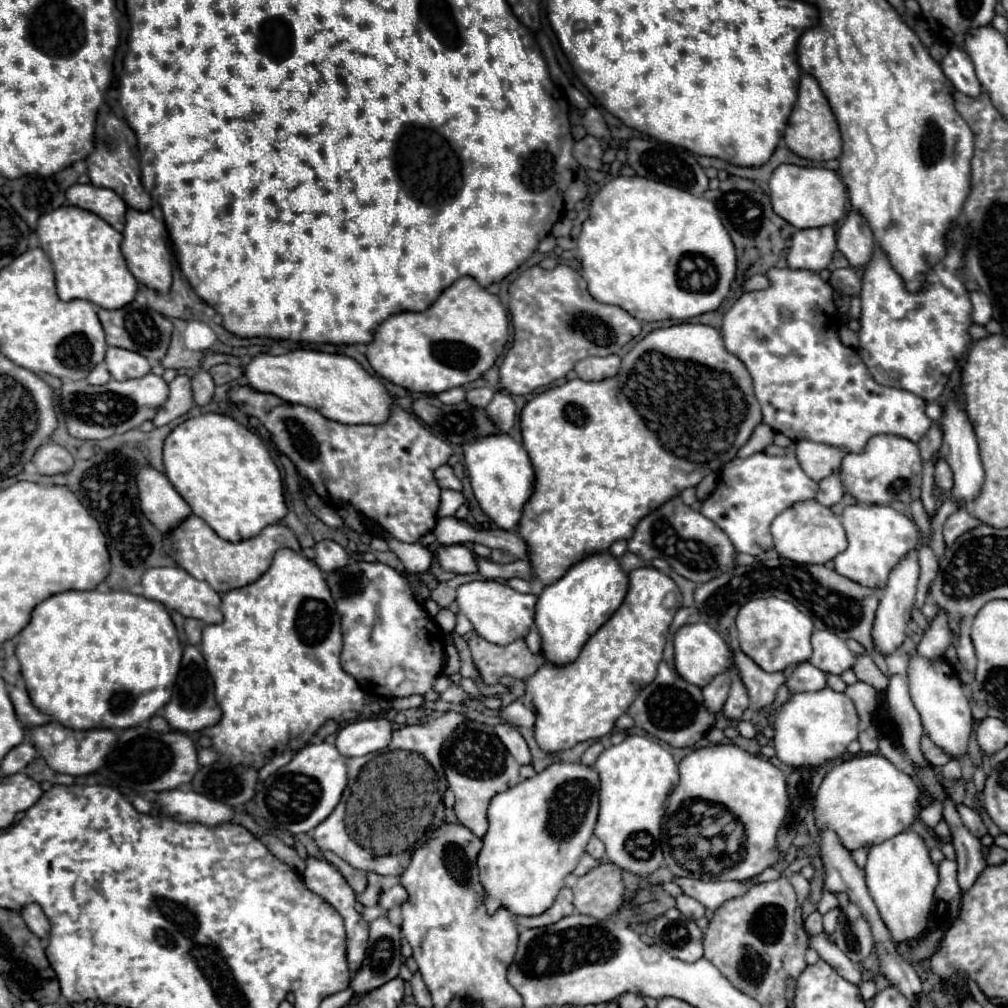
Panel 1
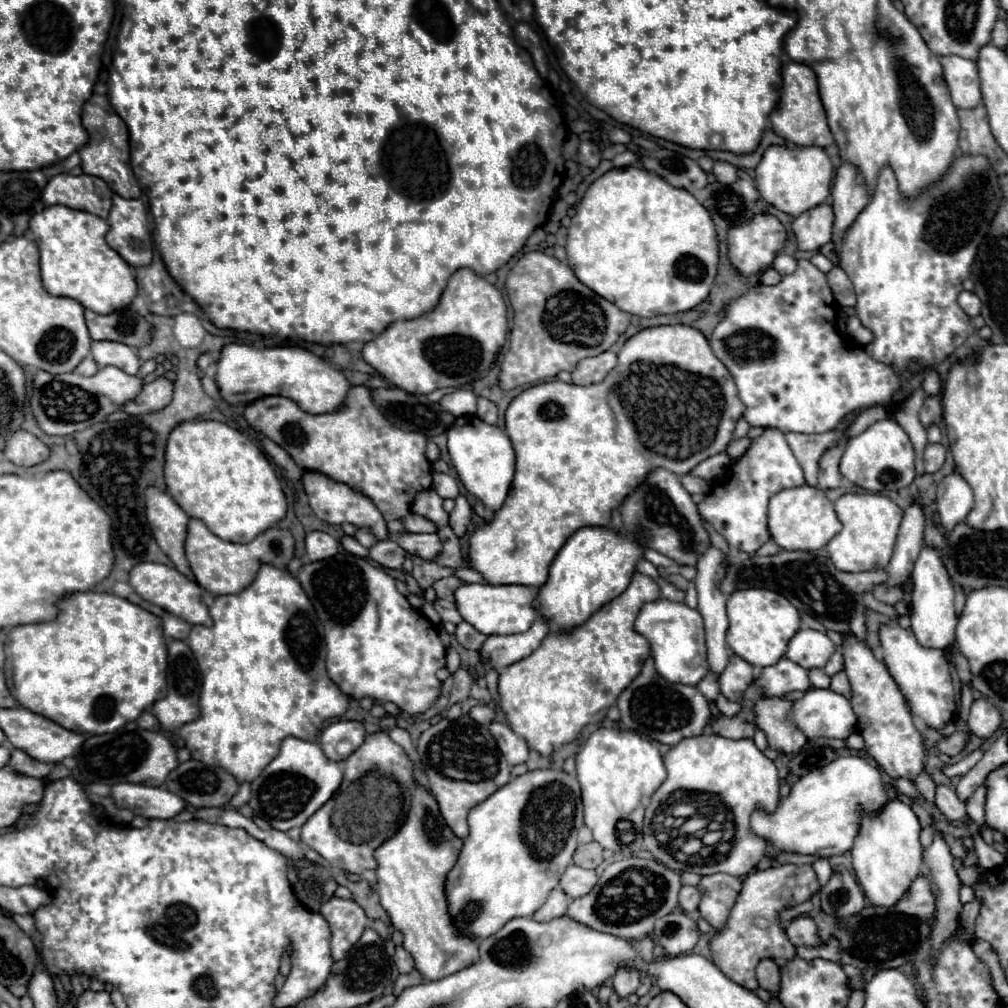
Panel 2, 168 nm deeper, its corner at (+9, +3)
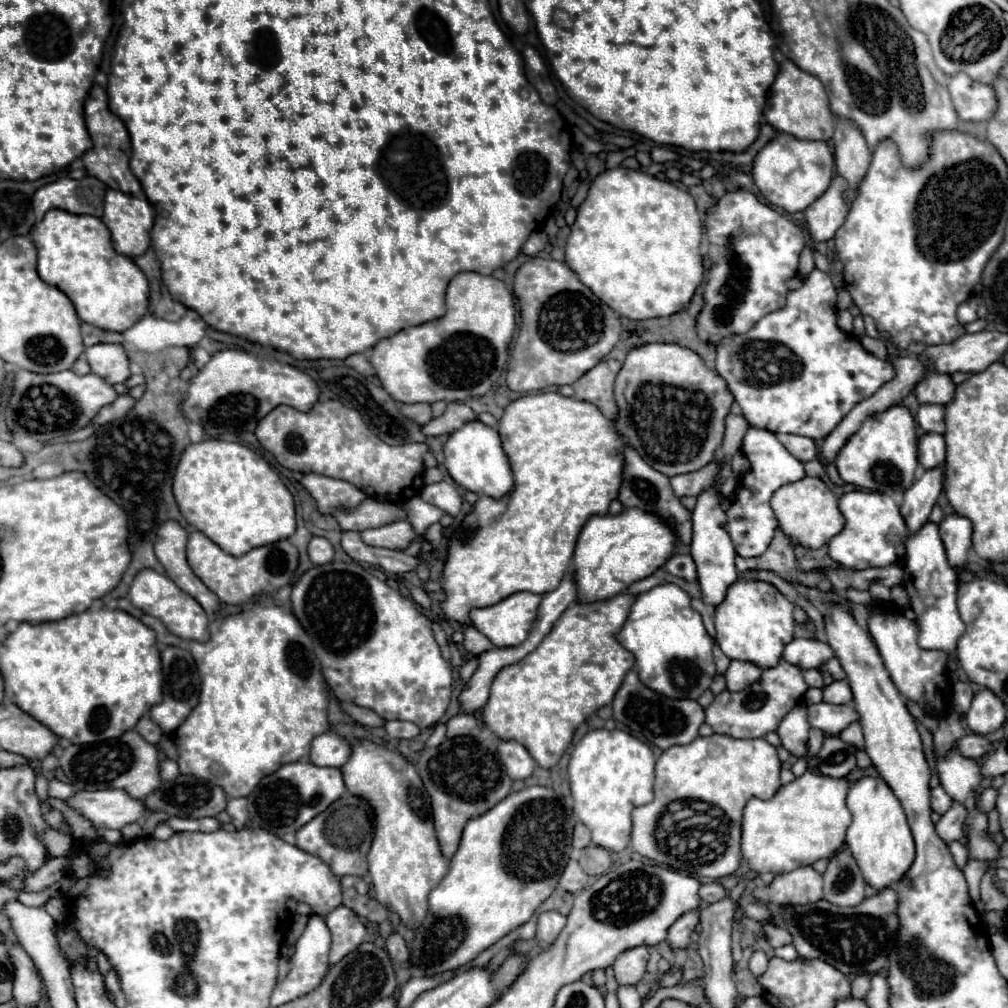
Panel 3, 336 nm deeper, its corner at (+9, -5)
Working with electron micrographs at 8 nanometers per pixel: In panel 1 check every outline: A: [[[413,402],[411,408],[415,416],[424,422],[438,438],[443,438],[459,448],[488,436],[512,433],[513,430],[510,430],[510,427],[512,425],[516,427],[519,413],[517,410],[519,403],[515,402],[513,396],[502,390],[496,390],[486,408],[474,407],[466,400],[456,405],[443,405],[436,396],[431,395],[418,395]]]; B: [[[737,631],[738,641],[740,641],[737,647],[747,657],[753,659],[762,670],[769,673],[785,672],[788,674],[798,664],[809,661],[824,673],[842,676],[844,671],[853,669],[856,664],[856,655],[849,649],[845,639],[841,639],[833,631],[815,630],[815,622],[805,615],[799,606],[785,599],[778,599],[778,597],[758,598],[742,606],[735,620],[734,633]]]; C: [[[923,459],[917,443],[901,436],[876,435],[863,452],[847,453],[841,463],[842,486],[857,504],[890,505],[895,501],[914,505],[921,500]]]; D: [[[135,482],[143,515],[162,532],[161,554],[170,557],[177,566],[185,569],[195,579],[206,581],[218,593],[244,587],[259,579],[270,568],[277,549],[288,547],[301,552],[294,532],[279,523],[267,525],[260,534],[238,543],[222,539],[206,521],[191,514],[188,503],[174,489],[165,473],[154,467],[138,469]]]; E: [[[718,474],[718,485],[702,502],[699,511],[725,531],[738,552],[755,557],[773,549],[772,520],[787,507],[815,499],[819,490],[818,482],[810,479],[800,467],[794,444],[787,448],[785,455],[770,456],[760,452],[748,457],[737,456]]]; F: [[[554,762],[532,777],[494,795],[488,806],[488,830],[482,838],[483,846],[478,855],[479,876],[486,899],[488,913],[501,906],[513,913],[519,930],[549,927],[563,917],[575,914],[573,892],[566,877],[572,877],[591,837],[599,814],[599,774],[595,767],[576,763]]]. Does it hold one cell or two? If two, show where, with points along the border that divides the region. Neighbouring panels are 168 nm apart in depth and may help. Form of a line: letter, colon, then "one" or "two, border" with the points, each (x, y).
A: two, border (485, 408), (487, 414), (506, 432)
B: two, border (814, 629), (810, 638), (811, 654), (808, 660)
C: one
D: two, border (191, 514), (188, 514), (170, 530), (162, 534)
E: one
F: two, border (567, 884), (557, 893), (552, 904), (539, 914), (514, 915)

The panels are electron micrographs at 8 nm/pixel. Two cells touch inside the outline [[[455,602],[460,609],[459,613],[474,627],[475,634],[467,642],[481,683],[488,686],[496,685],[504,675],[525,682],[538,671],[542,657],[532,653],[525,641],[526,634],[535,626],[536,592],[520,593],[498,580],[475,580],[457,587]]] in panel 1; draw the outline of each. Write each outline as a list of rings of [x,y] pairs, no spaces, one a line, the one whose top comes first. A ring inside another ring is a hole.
[[[498,580],[471,581],[457,587],[459,613],[473,625],[473,632],[495,646],[506,646],[517,639],[525,638],[535,626],[537,593],[524,594]]]
[[[474,634],[467,642],[481,683],[488,686],[500,683],[504,675],[525,682],[542,664],[542,657],[530,651],[525,638],[506,646],[495,646]]]

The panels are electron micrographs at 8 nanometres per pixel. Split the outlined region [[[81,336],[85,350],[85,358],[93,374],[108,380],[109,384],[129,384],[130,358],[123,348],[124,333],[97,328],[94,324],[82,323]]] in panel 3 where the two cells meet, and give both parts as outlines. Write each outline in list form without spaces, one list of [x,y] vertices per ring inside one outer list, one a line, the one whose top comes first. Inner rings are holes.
[[[82,323],[81,336],[85,347],[101,343],[124,343],[124,333],[109,331],[109,329],[97,328],[94,324]]]
[[[94,344],[85,350],[85,358],[93,374],[108,380],[109,384],[129,384],[127,378],[131,376],[129,365],[132,366],[132,363],[122,344]]]

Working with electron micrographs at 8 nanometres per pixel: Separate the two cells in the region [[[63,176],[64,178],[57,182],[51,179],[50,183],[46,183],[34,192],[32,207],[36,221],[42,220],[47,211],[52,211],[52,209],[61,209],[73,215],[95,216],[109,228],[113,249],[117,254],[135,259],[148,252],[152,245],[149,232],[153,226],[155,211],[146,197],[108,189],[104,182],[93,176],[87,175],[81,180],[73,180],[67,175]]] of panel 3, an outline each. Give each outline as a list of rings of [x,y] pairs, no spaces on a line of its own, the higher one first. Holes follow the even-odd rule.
[[[63,175],[61,180],[51,179],[34,192],[32,207],[36,221],[45,217],[47,211],[61,209],[73,215],[88,215],[101,218],[104,212],[108,186],[93,176],[81,180]]]
[[[108,189],[105,196],[103,216],[100,220],[109,228],[113,249],[117,254],[135,259],[145,255],[151,248],[149,232],[153,226],[155,211],[153,205],[144,196],[124,194],[120,190]]]

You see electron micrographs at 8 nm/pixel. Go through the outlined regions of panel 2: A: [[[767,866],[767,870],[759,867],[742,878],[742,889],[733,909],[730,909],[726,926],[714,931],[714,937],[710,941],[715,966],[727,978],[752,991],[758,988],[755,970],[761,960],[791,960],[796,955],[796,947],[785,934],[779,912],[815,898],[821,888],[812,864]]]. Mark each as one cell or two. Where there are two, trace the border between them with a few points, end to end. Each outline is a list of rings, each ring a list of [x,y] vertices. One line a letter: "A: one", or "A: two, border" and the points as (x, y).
A: one

